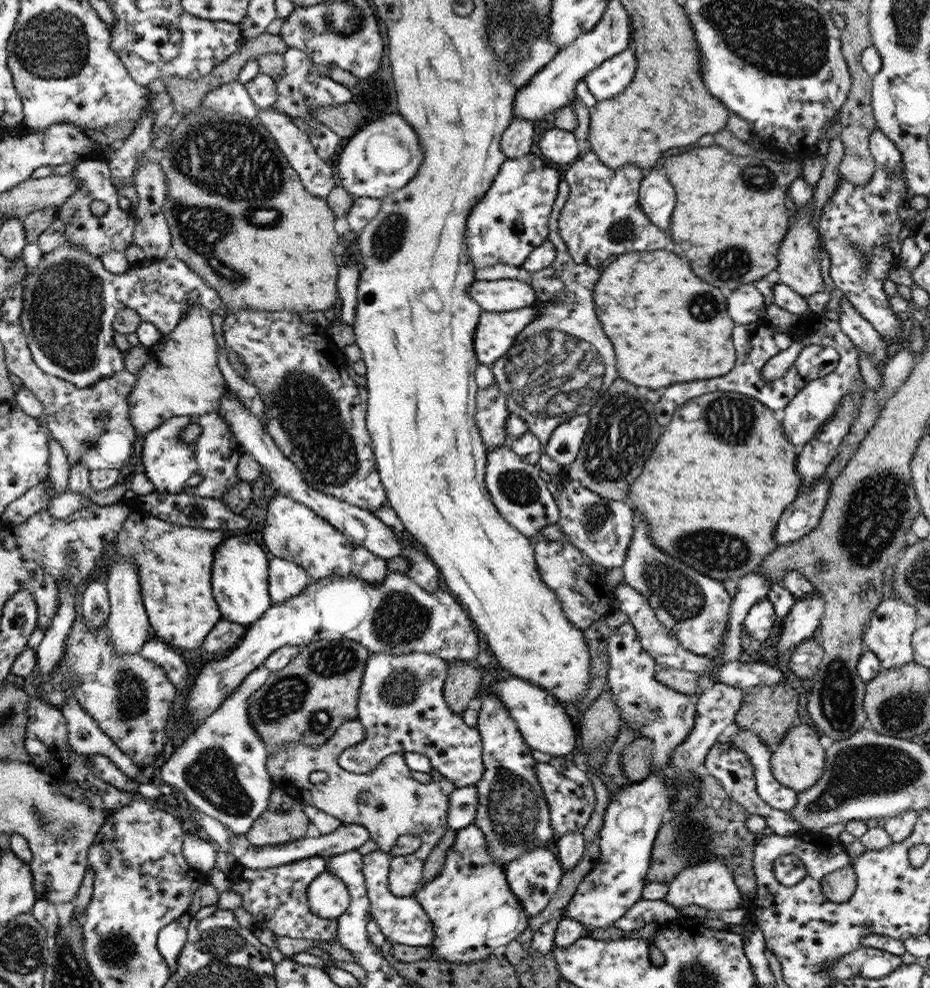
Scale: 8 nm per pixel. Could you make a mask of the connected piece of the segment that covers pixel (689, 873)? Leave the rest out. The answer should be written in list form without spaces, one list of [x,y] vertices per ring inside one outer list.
[[[711,856],[697,864],[685,868],[669,883],[669,892],[664,901],[668,901],[676,909],[690,905],[698,905],[708,911],[726,911],[738,909],[744,900],[735,882],[733,873],[720,856]]]

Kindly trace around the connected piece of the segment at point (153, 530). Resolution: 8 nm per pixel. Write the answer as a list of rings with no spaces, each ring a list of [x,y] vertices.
[[[140,496],[129,502],[121,499],[118,504],[129,507],[131,512],[118,538],[110,541],[106,553],[99,558],[98,568],[107,572],[114,556],[124,556],[126,560],[134,562],[138,568],[138,578],[141,579],[141,594],[152,624],[152,633],[166,645],[186,648],[186,651],[200,648],[223,616],[212,596],[210,574],[214,552],[226,539],[224,531],[166,522],[147,512]]]

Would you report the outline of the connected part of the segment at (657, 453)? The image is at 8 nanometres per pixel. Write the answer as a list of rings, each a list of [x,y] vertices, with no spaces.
[[[710,392],[692,400],[692,410],[688,412],[692,414],[690,420],[684,418],[684,414],[686,410],[676,410],[672,416],[642,476],[630,486],[627,502],[634,511],[644,512],[650,524],[650,536],[656,546],[670,556],[719,581],[746,576],[759,569],[764,558],[779,547],[772,540],[776,524],[802,488],[796,464],[799,449],[787,440],[773,411],[744,394]]]

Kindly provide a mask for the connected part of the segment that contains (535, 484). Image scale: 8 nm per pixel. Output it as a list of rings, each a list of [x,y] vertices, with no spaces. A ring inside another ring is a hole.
[[[510,446],[501,447],[487,453],[486,474],[484,477],[487,491],[498,513],[510,522],[518,532],[533,539],[544,526],[559,521],[559,509],[554,503],[547,482],[540,477],[536,464],[526,464],[516,456]]]

